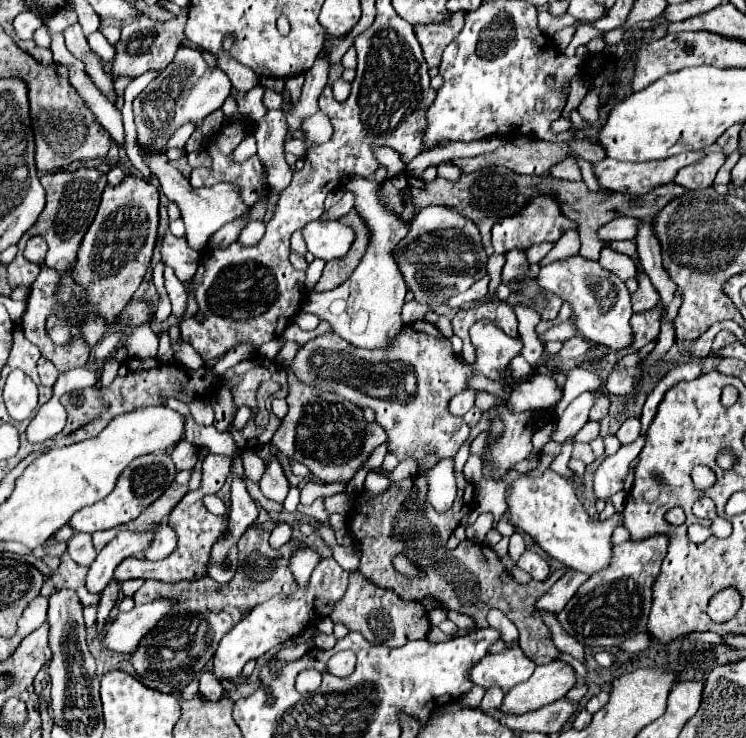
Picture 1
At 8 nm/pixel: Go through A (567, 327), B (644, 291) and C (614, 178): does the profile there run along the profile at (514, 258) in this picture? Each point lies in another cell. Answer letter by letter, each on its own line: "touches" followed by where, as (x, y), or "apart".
A: apart
B: apart
C: apart

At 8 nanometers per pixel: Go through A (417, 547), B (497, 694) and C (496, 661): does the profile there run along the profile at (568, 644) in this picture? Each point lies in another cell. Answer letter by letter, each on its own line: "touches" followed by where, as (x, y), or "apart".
A: touches (549, 630)
B: apart
C: apart

